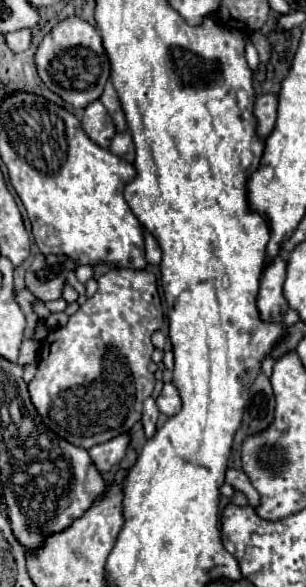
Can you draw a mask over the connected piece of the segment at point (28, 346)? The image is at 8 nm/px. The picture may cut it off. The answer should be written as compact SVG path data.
M24 340L22 346L20 346L20 358L18 358L18 362L22 366L36 364L36 360L38 360L38 348L40 348L40 342L36 342L36 340Z

